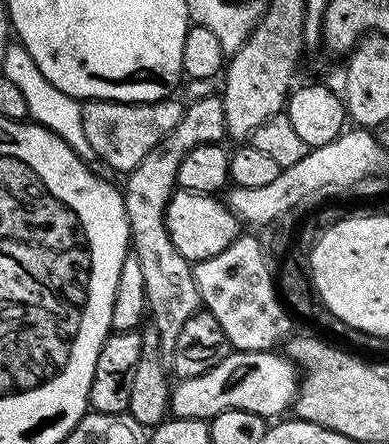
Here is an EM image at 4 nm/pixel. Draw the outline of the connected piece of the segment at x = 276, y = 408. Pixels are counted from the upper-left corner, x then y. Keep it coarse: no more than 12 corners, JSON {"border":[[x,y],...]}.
{"border":[[231,351],[181,378],[170,413],[267,419],[291,408],[300,373],[278,351]]}

